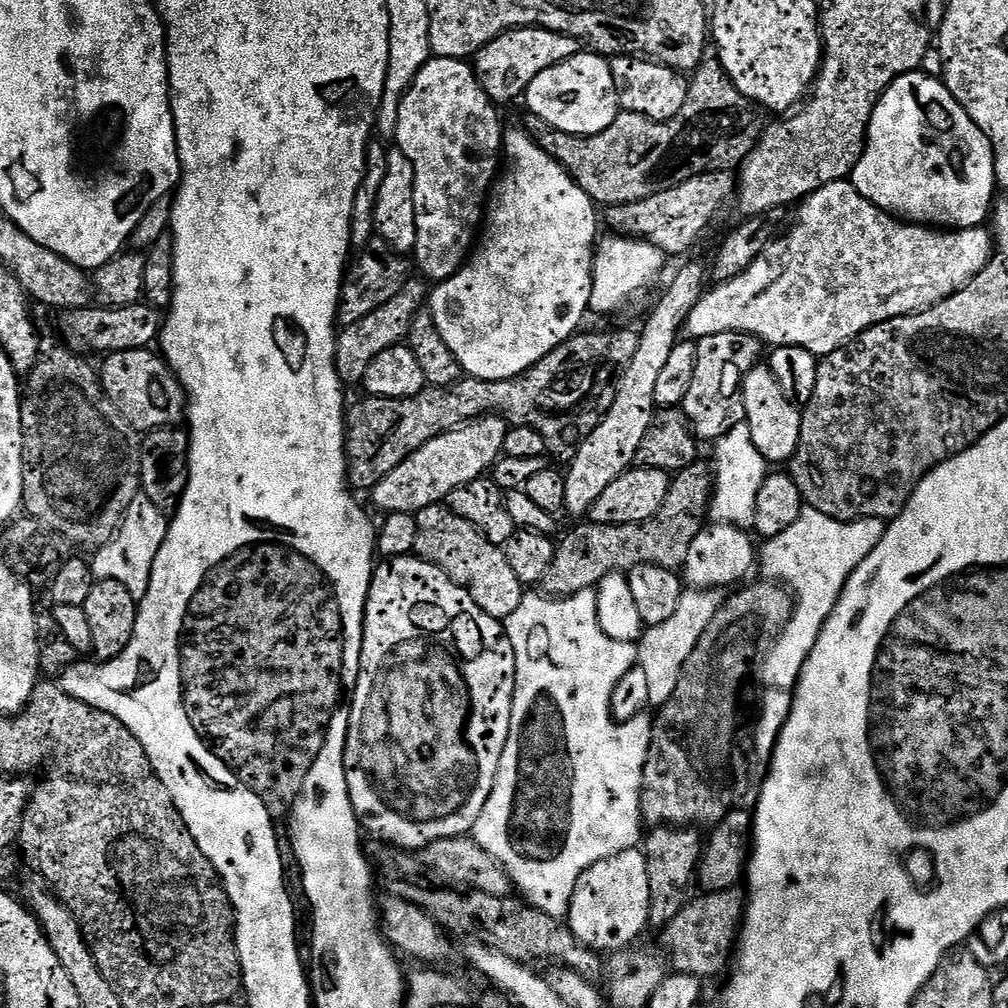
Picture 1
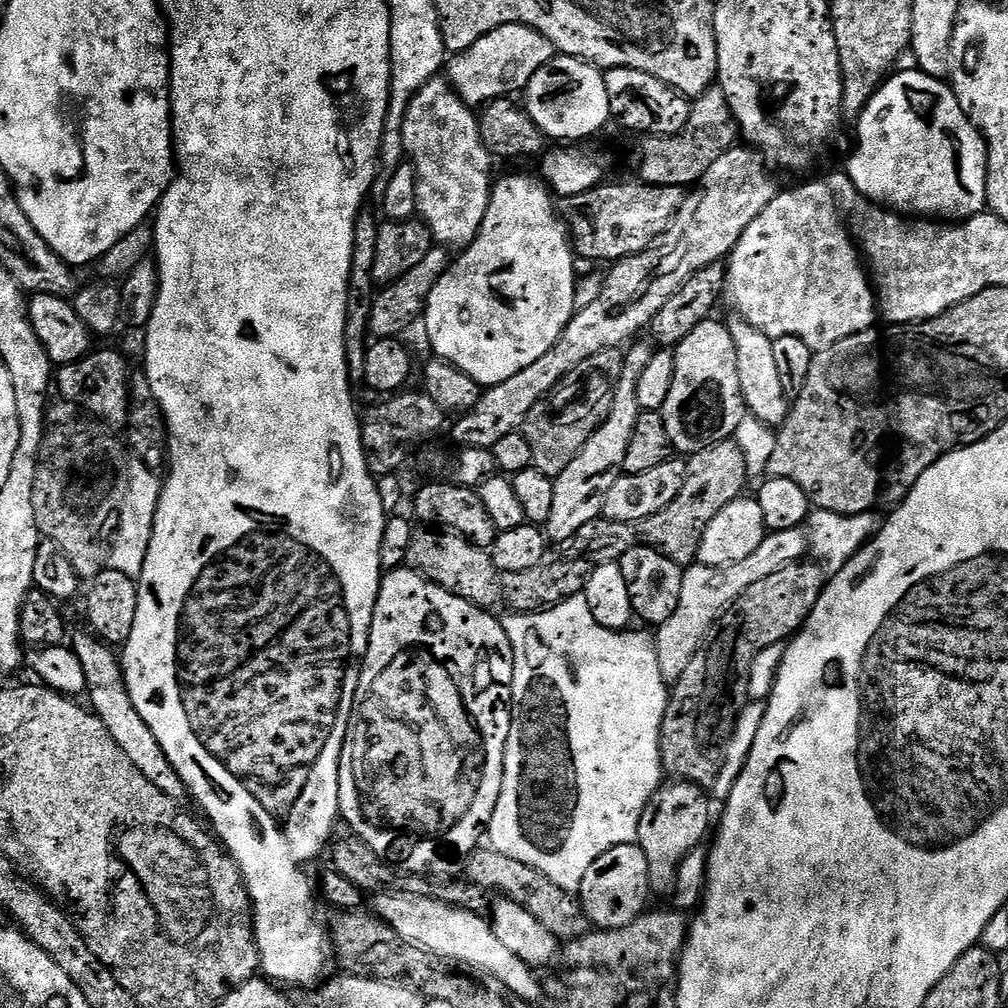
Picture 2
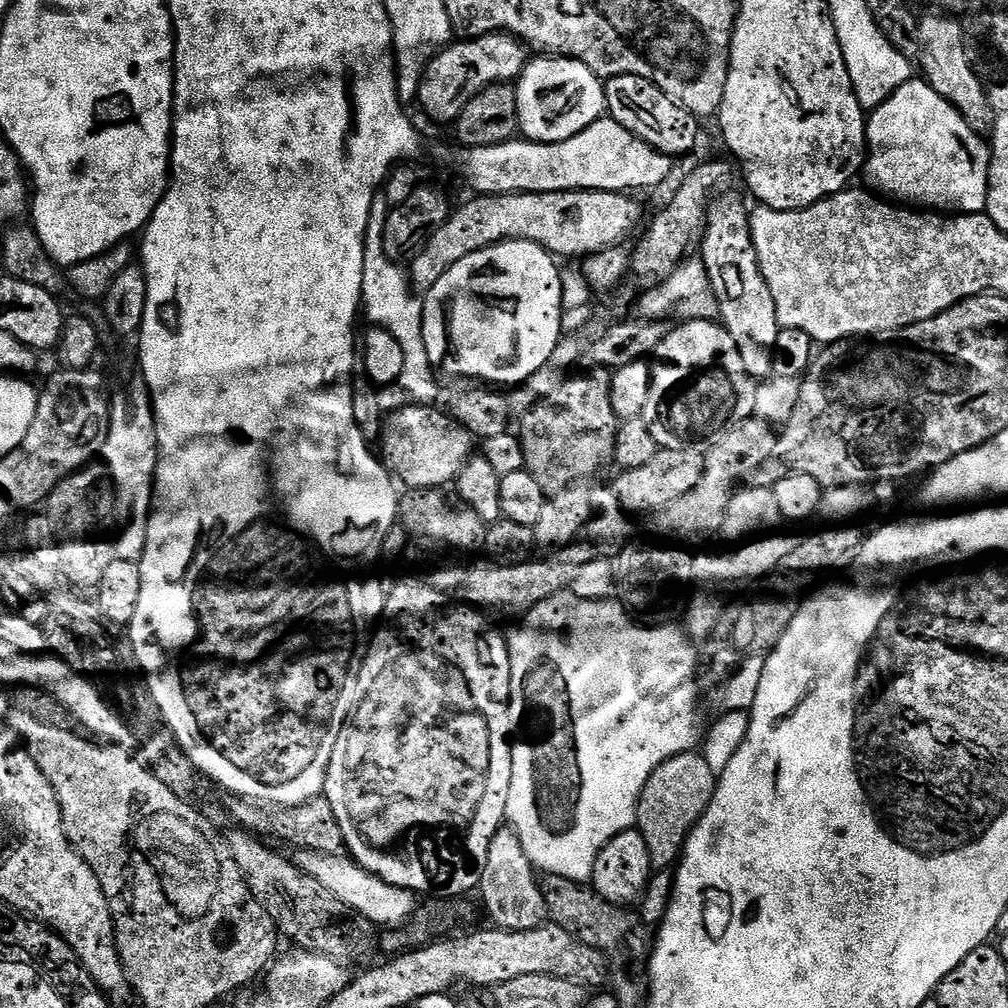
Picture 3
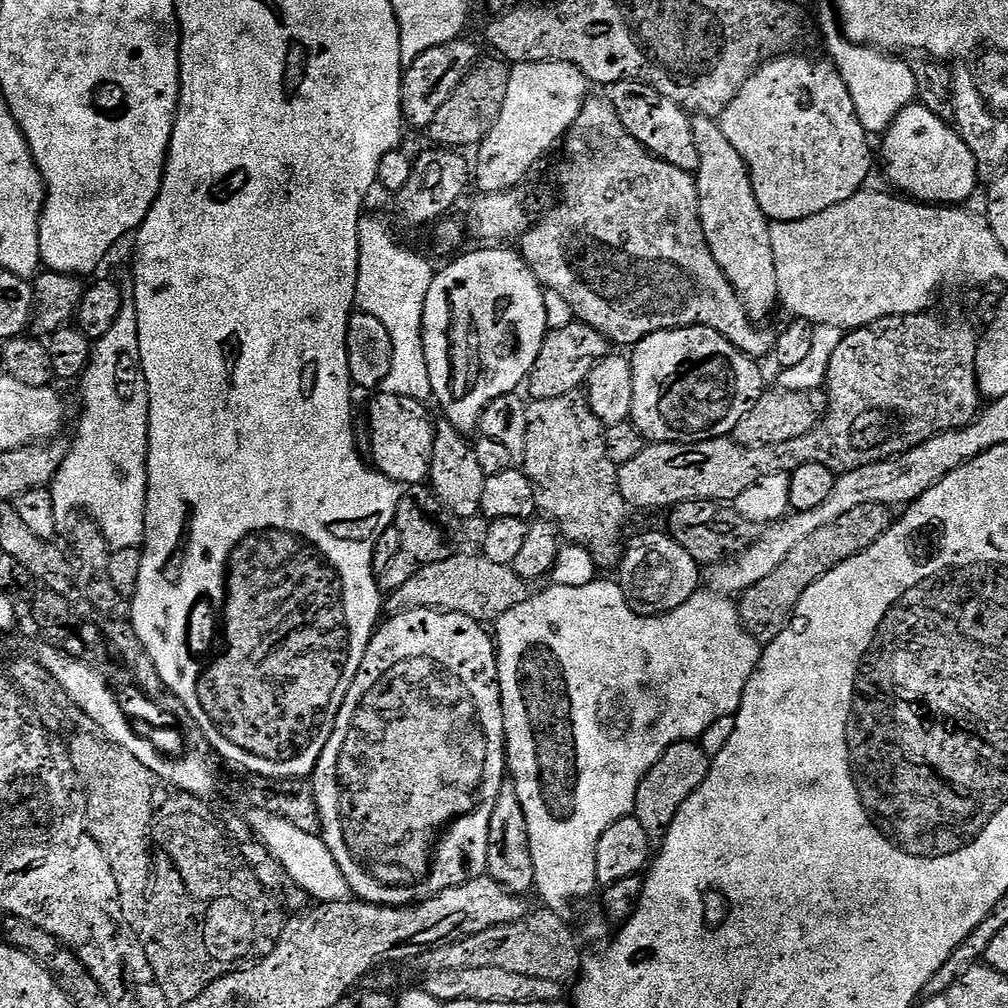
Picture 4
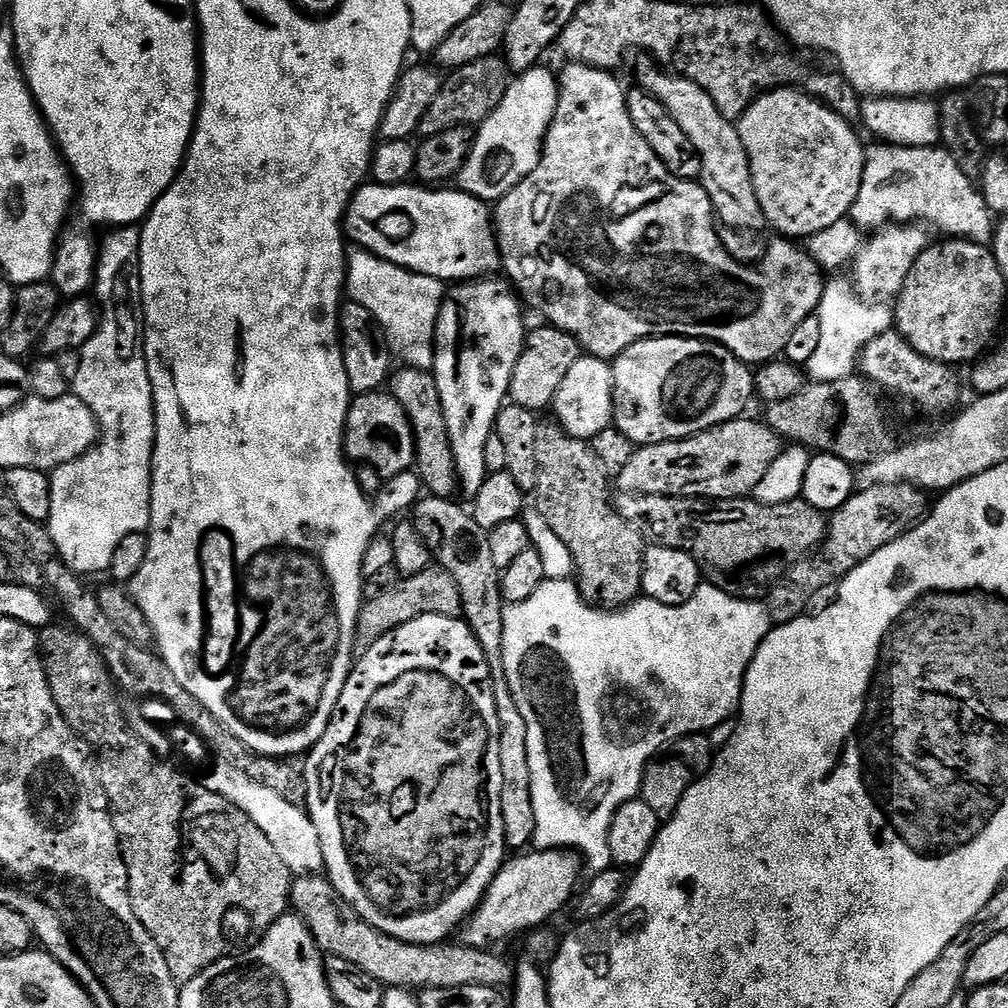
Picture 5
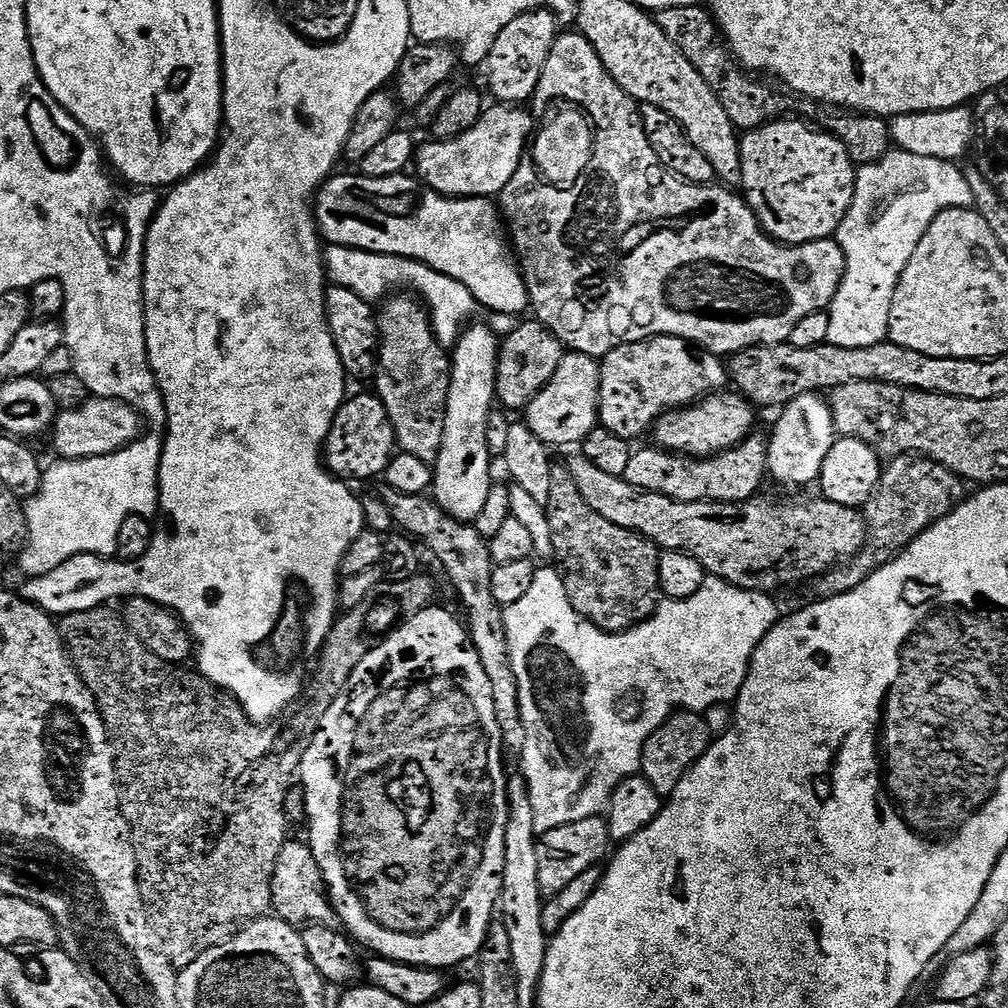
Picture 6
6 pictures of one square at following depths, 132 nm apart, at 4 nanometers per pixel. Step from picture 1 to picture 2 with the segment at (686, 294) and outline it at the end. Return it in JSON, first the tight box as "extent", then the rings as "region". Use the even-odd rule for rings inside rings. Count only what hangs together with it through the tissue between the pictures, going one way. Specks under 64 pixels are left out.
{"extent":[546,343,654,542],"region":[[[651,343],[635,344],[627,349],[622,378],[618,378],[618,386],[614,390],[614,402],[606,418],[600,423],[598,430],[590,434],[578,458],[574,458],[574,462],[570,462],[570,466],[566,466],[566,470],[562,470],[562,474],[555,477],[554,503],[546,525],[549,541],[559,542],[570,538],[578,534],[578,530],[582,530],[586,522],[601,519],[606,494],[624,472],[626,446],[630,446],[630,434],[634,432],[634,422],[638,420],[638,414],[642,411],[638,406],[638,378],[642,370],[646,370],[646,362],[650,362],[654,351]]]}

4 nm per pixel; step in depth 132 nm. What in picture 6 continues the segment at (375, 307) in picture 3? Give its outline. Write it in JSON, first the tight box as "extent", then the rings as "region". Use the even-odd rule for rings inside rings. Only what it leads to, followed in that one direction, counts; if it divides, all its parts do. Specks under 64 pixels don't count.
{"extent":[326,244,478,346],"region":[[[333,244],[326,252],[326,276],[335,287],[354,290],[358,298],[369,302],[383,301],[393,290],[411,290],[426,305],[436,341],[441,346],[455,345],[466,322],[473,319],[472,311],[477,311],[478,308],[469,288],[434,270],[429,264],[408,260],[404,256],[383,256],[377,252]]]}

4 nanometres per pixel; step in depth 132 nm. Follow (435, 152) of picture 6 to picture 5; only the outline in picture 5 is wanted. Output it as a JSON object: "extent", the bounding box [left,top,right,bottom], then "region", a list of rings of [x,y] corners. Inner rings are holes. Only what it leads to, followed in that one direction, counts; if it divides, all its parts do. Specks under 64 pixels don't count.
{"extent":[454,66,560,202],"region":[[[537,66],[519,73],[509,83],[498,110],[475,129],[472,149],[454,177],[459,191],[485,202],[501,200],[538,164],[560,93],[557,73],[544,67]]]}

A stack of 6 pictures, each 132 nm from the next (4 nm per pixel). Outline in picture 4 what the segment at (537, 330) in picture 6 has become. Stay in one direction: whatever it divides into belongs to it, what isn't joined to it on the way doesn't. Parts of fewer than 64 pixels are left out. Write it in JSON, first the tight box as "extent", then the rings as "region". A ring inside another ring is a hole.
{"extent":[526,322,610,400],"region":[[[579,322],[564,324],[561,328],[553,327],[542,342],[542,350],[538,350],[538,358],[534,358],[534,366],[526,381],[527,395],[532,400],[546,398],[562,398],[562,394],[581,391],[587,385],[588,375],[610,354],[610,342],[594,326],[586,326]]]}

